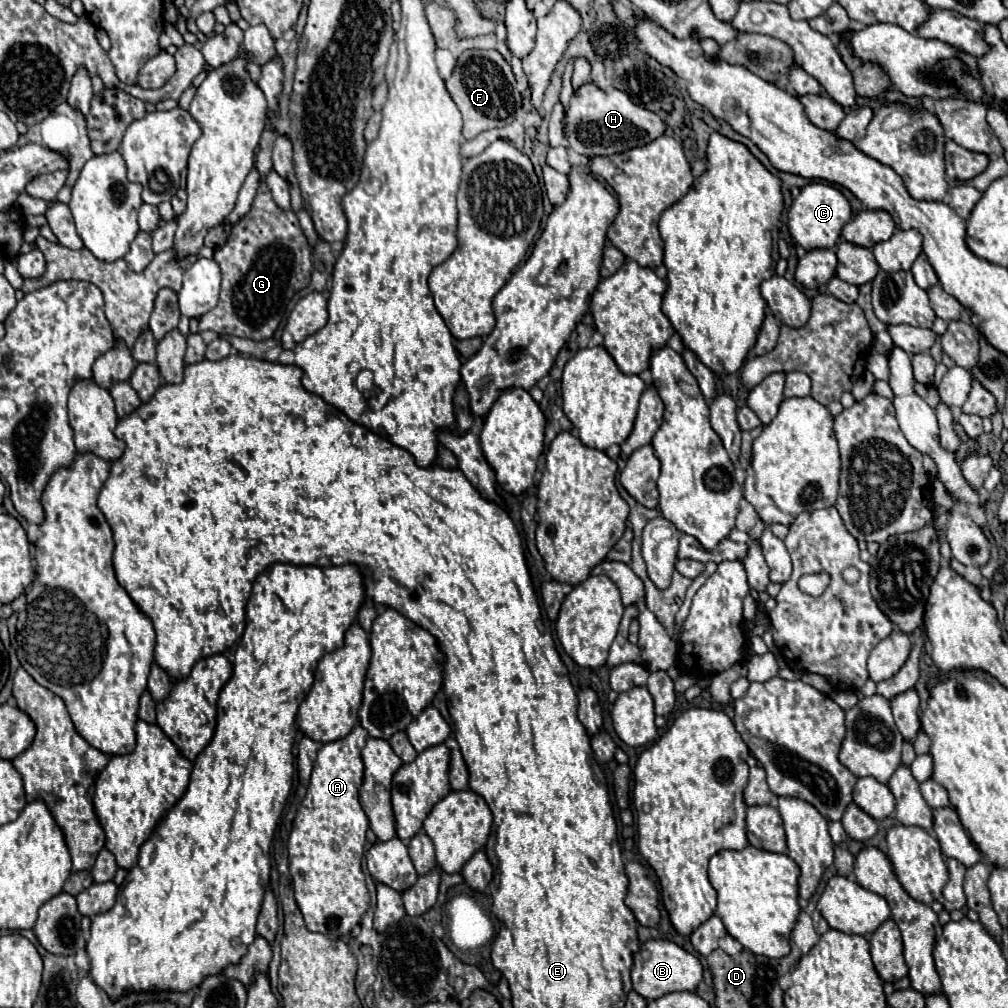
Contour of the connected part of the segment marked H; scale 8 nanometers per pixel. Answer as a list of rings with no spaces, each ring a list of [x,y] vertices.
[[[585,82],[573,92],[569,110],[565,114],[565,140],[569,148],[583,158],[623,154],[631,148],[649,144],[665,134],[665,130],[665,122],[655,112],[633,104],[631,98],[617,88],[605,92],[593,82]]]

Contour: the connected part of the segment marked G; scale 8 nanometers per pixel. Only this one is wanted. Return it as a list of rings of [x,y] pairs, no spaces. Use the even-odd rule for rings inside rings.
[[[263,182],[257,190],[251,210],[233,226],[229,240],[215,250],[215,262],[221,268],[223,284],[219,304],[199,320],[199,332],[213,330],[221,336],[239,336],[249,340],[267,340],[281,324],[291,296],[305,288],[311,278],[313,248],[309,246],[295,212],[277,208]]]

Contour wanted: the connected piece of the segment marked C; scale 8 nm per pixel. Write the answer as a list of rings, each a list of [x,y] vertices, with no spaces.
[[[809,184],[793,200],[787,216],[789,216],[789,220],[787,220],[789,232],[801,248],[805,248],[805,250],[833,248],[841,238],[843,226],[851,220],[851,206],[849,206],[847,198],[835,186]]]

